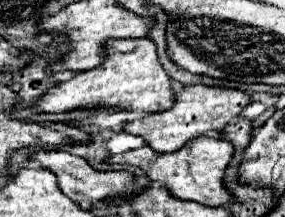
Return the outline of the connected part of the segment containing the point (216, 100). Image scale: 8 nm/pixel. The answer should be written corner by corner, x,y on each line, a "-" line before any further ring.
190,86
176,92
176,102
172,108
154,112
142,120
126,122
124,132
142,136
148,146
152,146
156,152
176,152
190,140
198,136
206,136
210,130
222,132
224,126
242,116
242,110
252,102
250,94
238,90
238,88
226,88
226,86

